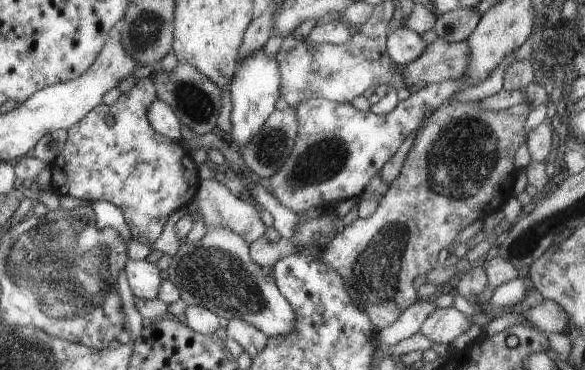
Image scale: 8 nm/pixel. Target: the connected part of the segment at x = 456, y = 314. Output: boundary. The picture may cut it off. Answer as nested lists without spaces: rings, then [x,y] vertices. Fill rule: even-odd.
[[[436,307],[419,326],[419,332],[435,344],[451,345],[451,342],[468,330],[471,320],[463,312],[457,311],[454,307]]]

